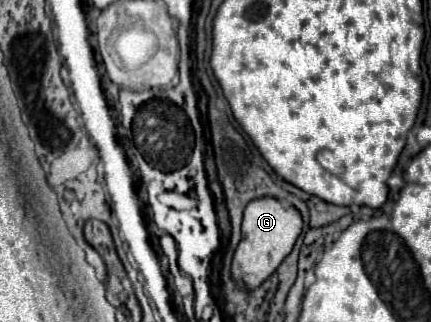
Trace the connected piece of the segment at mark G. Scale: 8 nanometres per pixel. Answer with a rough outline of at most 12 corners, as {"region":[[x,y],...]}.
{"region":[[272,196],[244,210],[232,276],[256,288],[292,252],[302,216]]}

